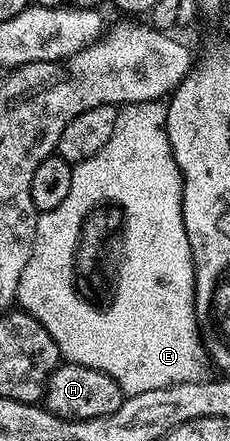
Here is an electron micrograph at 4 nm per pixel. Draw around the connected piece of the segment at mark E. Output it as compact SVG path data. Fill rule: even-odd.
M163 101L129 102L119 107L114 136L110 136L110 140L106 140L106 144L98 148L98 152L94 152L90 160L82 160L73 165L70 193L66 195L66 200L62 200L58 208L43 211L37 217L34 248L18 280L16 293L19 309L37 318L42 328L46 328L46 332L54 336L54 344L58 344L61 355L68 362L94 368L98 372L106 372L106 376L113 378L128 396L178 383L203 381L207 377L208 364L210 365L210 354L203 343L202 332L196 318L196 265L192 262L190 240L186 236L186 224L182 220L184 181L174 160L174 152L170 148L167 124L168 108Z

